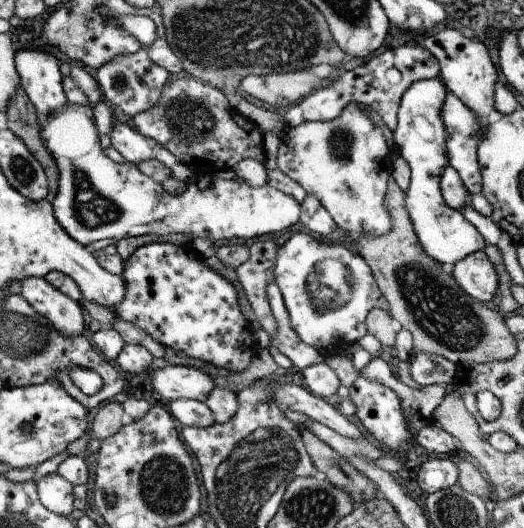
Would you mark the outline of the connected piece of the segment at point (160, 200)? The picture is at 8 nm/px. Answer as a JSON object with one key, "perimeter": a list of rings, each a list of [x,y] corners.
{"perimeter":[[[88,103],[84,106],[78,106],[78,104],[66,104],[64,108],[60,111],[54,112],[52,115],[46,115],[40,118],[40,138],[42,144],[48,150],[48,153],[52,156],[52,159],[56,162],[56,167],[58,168],[58,190],[56,192],[56,198],[51,203],[53,205],[54,213],[56,214],[57,224],[62,226],[62,229],[69,234],[73,240],[76,240],[79,244],[88,246],[89,244],[99,241],[99,240],[118,240],[126,239],[129,237],[144,236],[149,234],[156,235],[168,235],[168,234],[187,234],[191,239],[203,238],[208,239],[212,243],[218,242],[218,240],[234,240],[236,238],[239,242],[242,240],[248,240],[251,238],[260,238],[260,236],[266,236],[266,234],[274,234],[275,232],[280,232],[285,228],[290,228],[299,222],[300,214],[302,213],[301,204],[298,203],[292,196],[284,194],[276,188],[272,188],[270,184],[264,184],[260,188],[250,187],[248,184],[238,182],[238,180],[229,179],[216,179],[210,178],[208,176],[196,176],[189,181],[188,186],[182,194],[176,194],[166,192],[164,186],[153,180],[152,177],[145,176],[136,165],[130,162],[118,164],[116,161],[110,160],[110,158],[105,154],[104,150],[101,148],[101,138],[98,133],[96,126],[96,118],[93,116],[93,106]]]}

